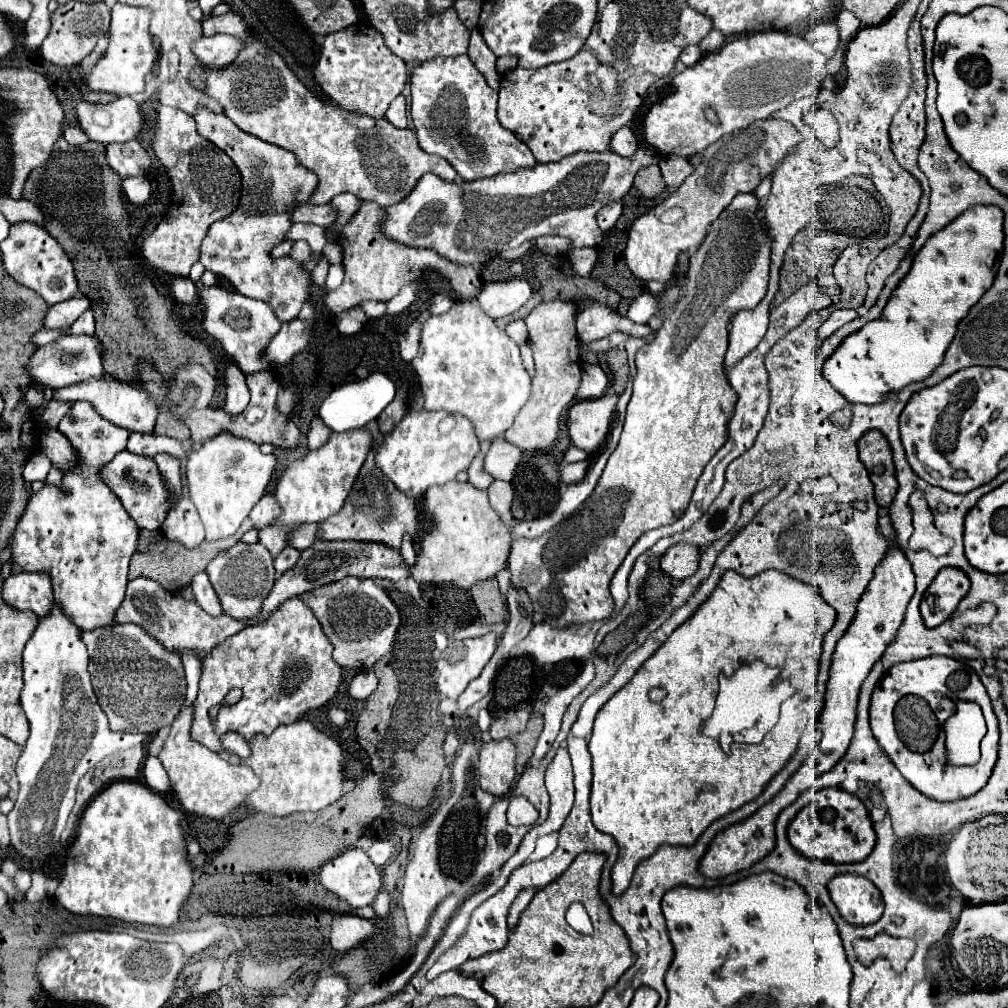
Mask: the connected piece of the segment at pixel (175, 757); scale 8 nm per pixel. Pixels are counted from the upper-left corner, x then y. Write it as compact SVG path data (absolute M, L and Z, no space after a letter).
M193 704L181 708L179 716L171 724L171 732L163 744L159 760L165 766L171 778L171 788L179 796L183 808L187 812L195 812L199 816L219 820L227 816L235 806L243 804L245 798L259 786L259 780L251 768L229 764L223 758L219 758L217 752L193 742L189 734L191 722L193 722Z

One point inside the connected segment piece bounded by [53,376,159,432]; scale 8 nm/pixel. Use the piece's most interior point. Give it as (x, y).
(128, 407)

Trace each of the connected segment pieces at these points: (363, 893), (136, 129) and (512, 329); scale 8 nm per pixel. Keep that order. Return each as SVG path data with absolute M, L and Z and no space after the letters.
M349 848L323 864L319 878L329 892L347 900L353 908L373 904L375 894L381 890L379 868L361 848Z
M117 98L109 104L93 104L81 100L75 106L81 130L95 142L127 142L143 130L139 104L129 98Z
M513 320L507 324L507 334L509 338L515 342L515 344L527 344L527 328L525 328L525 322L523 320Z

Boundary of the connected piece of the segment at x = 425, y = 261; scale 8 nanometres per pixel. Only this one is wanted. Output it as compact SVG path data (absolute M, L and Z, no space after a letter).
M363 202L359 212L349 220L349 224L339 234L339 242L343 246L345 280L343 280L343 284L339 288L331 290L327 294L327 298L325 298L325 304L327 304L327 308L333 314L339 314L343 310L355 308L363 300L387 302L403 286L419 282L421 276L427 270L435 270L443 278L447 278L459 300L471 300L471 298L475 298L481 292L483 282L481 282L481 278L479 278L479 274L477 274L477 270L473 266L459 266L459 264L453 264L453 262L441 258L433 250L409 248L409 246L397 244L393 240L387 240L381 234L381 230L377 228L377 224L381 224L381 218L383 218L381 214L383 214L381 206L377 206L373 202Z

